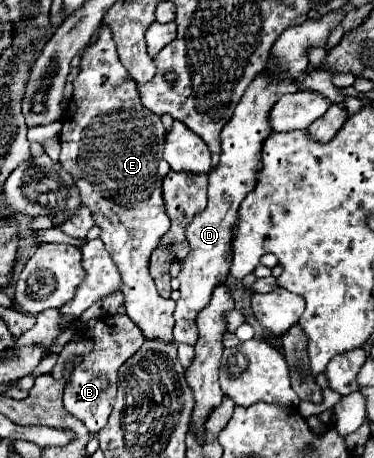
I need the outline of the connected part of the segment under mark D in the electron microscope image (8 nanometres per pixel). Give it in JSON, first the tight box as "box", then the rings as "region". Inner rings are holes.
{"box":[175,73,297,343],"region":[[[265,73],[255,77],[255,81],[247,87],[243,99],[235,107],[231,121],[223,127],[221,159],[217,167],[209,173],[209,203],[205,211],[197,213],[189,227],[185,227],[185,237],[191,251],[181,261],[181,271],[177,277],[181,283],[181,299],[175,307],[175,343],[197,343],[195,317],[205,305],[209,305],[209,297],[217,287],[217,281],[225,281],[229,275],[229,261],[233,257],[231,239],[233,227],[237,223],[237,211],[241,201],[247,197],[247,193],[253,191],[257,183],[257,173],[261,167],[261,145],[267,137],[273,135],[273,129],[269,125],[269,109],[279,101],[281,95],[297,91],[297,83],[291,79],[269,79],[271,77],[265,77]]]}

